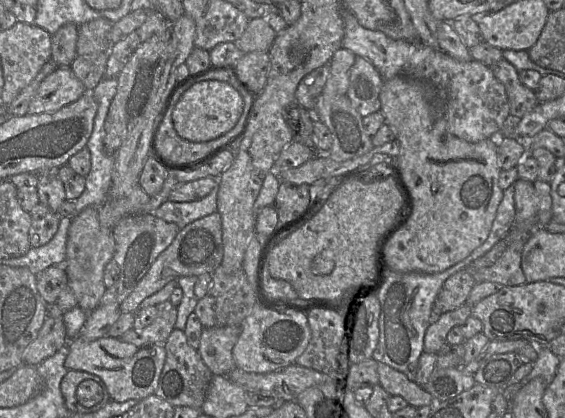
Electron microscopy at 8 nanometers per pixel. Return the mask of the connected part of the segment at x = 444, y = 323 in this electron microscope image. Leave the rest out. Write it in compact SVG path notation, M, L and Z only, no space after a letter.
M464 304L458 309L446 312L427 328L424 337L424 352L437 354L447 344L447 334L457 326L462 326L472 315L472 307Z

